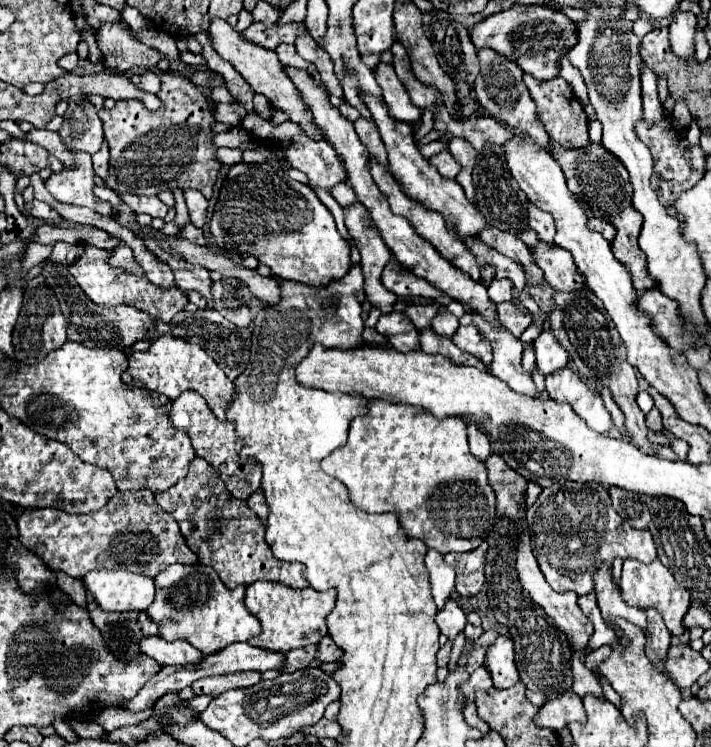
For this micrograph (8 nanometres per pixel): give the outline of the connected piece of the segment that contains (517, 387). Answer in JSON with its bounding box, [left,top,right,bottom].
[473,313,541,395]

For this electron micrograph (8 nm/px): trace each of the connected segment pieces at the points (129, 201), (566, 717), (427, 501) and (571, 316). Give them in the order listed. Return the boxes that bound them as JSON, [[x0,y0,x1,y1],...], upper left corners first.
[[119,195,167,219],[535,689,587,731],[321,401,495,553],[555,285,655,455]]

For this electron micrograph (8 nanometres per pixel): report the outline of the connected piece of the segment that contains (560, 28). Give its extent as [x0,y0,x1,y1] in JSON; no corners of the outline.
[471,5,577,81]

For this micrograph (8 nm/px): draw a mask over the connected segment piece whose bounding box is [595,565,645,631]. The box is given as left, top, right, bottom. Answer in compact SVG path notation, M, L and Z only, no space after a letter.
M601 565L601 569L595 573L595 591L597 591L599 609L605 621L609 621L611 617L623 617L645 631L645 611L631 607L623 601L619 587L613 581L613 573L609 565Z

